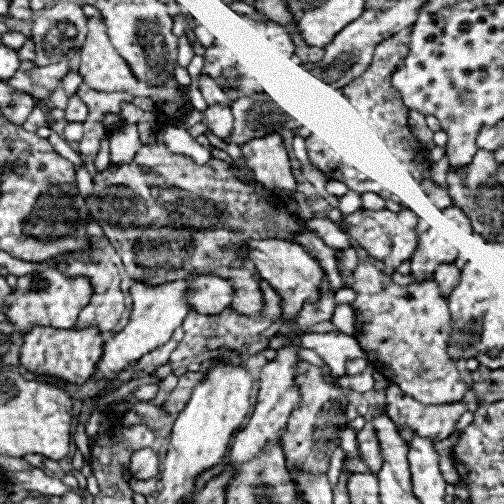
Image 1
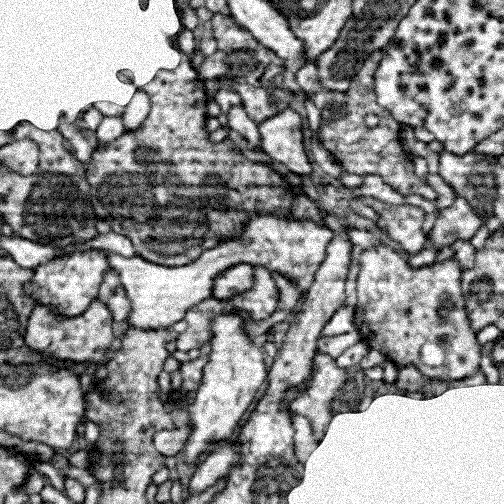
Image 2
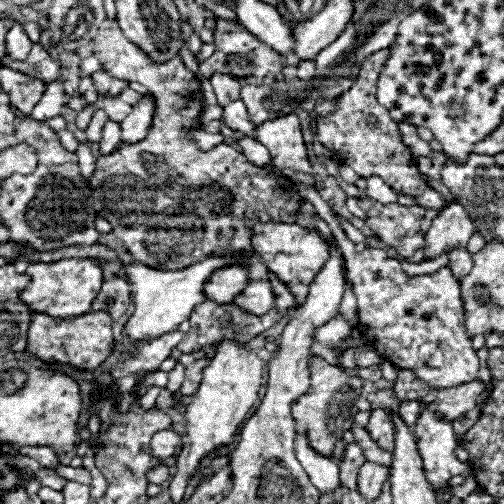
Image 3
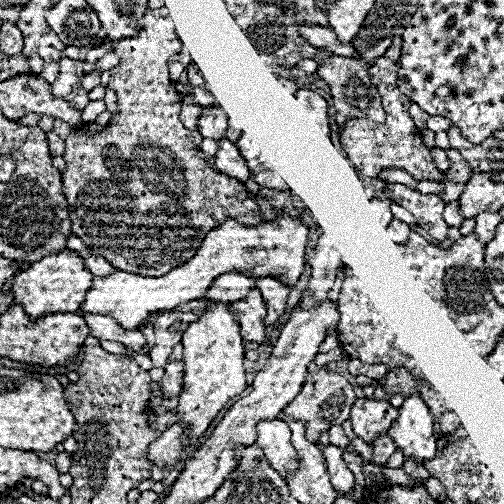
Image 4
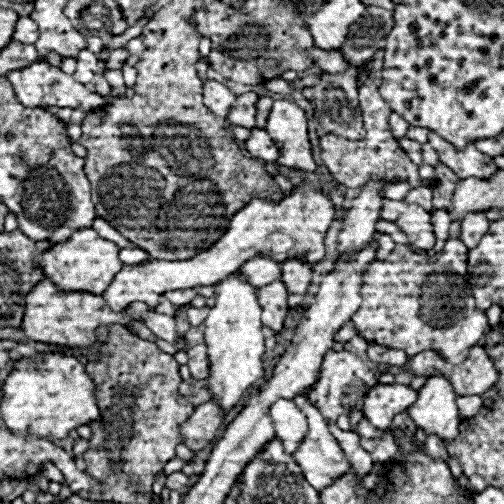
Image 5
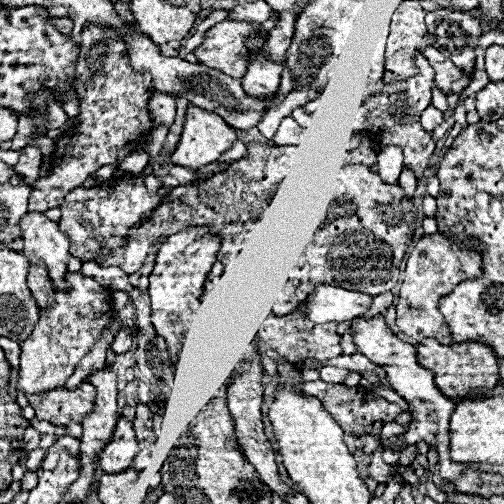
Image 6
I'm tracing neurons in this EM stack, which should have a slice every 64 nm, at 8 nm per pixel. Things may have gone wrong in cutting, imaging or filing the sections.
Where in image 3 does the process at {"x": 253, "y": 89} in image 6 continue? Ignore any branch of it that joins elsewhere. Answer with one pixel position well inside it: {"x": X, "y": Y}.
{"x": 236, "y": 116}

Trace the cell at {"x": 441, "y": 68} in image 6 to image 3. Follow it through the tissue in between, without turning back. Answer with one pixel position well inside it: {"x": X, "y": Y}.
{"x": 38, "y": 65}

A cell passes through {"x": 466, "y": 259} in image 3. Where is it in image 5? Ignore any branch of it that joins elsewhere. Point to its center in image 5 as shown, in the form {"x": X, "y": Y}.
{"x": 474, "y": 225}

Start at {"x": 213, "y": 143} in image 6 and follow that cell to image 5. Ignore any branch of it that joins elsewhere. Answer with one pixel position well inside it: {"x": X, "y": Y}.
{"x": 288, "y": 125}

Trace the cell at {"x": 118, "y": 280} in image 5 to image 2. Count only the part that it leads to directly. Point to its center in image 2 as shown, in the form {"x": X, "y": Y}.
{"x": 161, "y": 295}

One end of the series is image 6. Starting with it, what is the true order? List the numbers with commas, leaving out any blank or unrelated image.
6, 1, 3, 2, 4, 5

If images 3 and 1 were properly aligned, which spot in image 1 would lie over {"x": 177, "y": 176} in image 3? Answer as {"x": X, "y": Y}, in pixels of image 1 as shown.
{"x": 169, "y": 185}

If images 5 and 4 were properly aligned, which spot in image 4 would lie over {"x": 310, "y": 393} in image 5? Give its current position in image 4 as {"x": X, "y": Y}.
{"x": 291, "y": 405}

